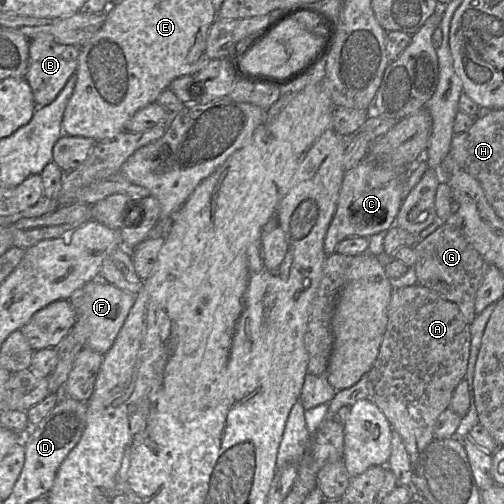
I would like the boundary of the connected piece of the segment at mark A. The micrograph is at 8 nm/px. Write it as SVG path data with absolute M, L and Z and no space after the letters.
M418 283L411 286L392 289L391 298L387 308L387 324L384 336L377 356L367 371L366 398L373 402L384 413L392 428L392 431L395 431L400 435L409 455L412 470L413 464L416 462L419 454L426 448L431 440L434 439L433 431L438 416L449 407L454 389L466 375L470 348L469 330L470 326L465 322L458 306L455 303L443 298L436 291L433 291Z

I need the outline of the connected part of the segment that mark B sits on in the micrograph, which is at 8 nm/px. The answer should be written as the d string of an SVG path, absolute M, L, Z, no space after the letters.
M38 34L30 40L29 65L25 79L29 83L38 107L44 107L55 100L68 79L76 73L79 47L57 43L52 35Z

